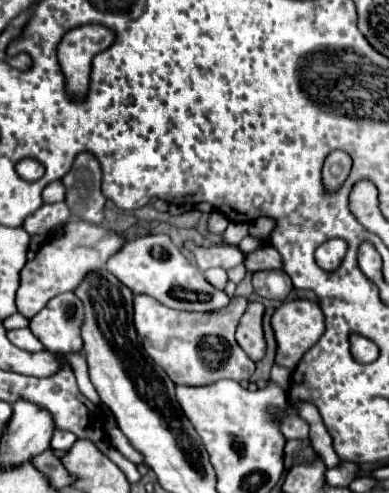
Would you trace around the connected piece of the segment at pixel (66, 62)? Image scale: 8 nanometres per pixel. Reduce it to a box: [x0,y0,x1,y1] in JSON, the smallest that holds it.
[58,24,116,100]

